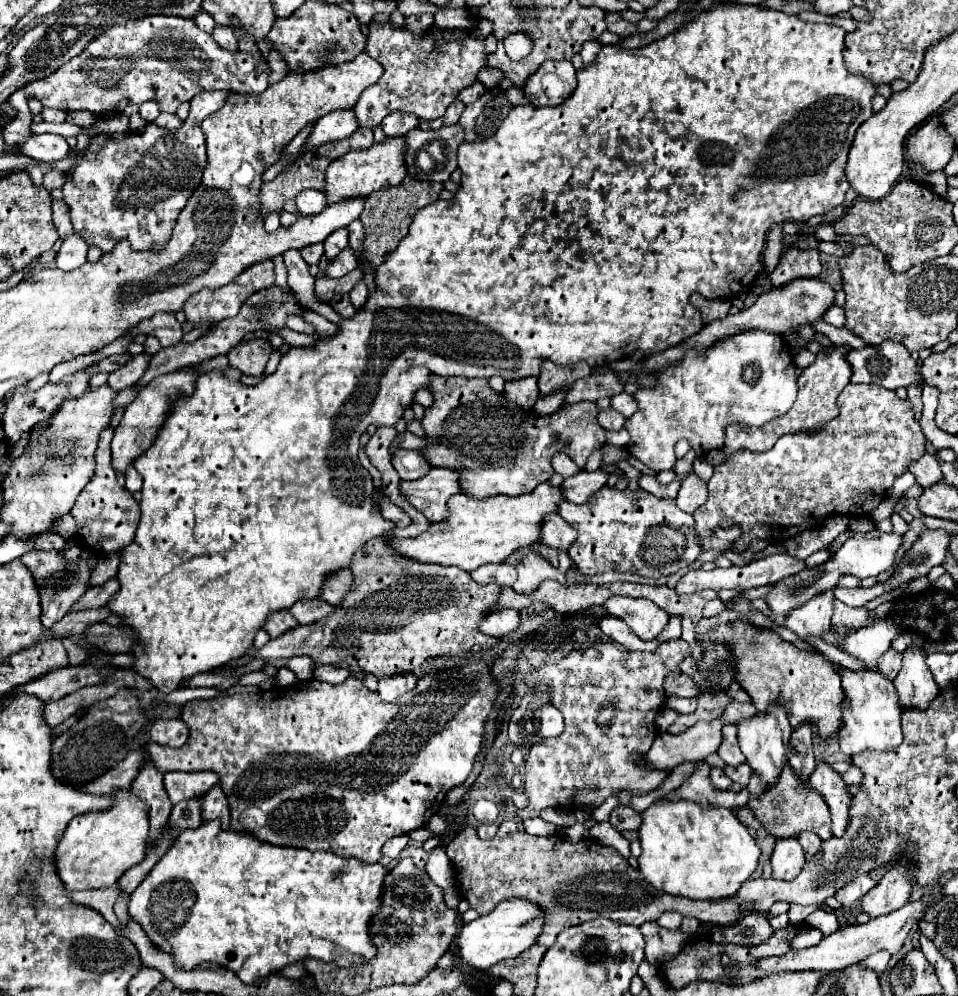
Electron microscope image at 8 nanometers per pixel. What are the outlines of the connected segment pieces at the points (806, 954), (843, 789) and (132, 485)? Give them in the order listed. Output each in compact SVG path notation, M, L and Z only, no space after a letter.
M908 902L904 904L900 910L894 910L890 914L878 916L866 924L848 924L844 928L838 928L836 932L832 932L830 936L824 936L820 940L820 944L810 946L810 948L802 948L802 950L790 950L786 954L780 956L770 956L764 958L760 962L756 962L756 966L760 968L760 978L768 976L768 974L776 974L776 972L800 972L800 970L842 970L850 964L862 962L866 956L874 954L876 950L888 950L890 954L898 952L900 946L904 944L906 934L910 932L910 928L914 926L916 920L922 918L922 914L930 908L930 904L926 906L924 902Z
M818 762L816 770L810 774L810 786L814 790L820 790L820 794L824 794L824 800L828 800L834 836L844 836L850 824L852 802L852 794L848 792L848 784L844 782L844 778L836 770L832 770L830 764Z
M130 466L130 470L126 472L126 490L130 492L130 494L134 494L134 492L138 492L142 488L142 478L140 478L140 474L134 470L134 466Z

